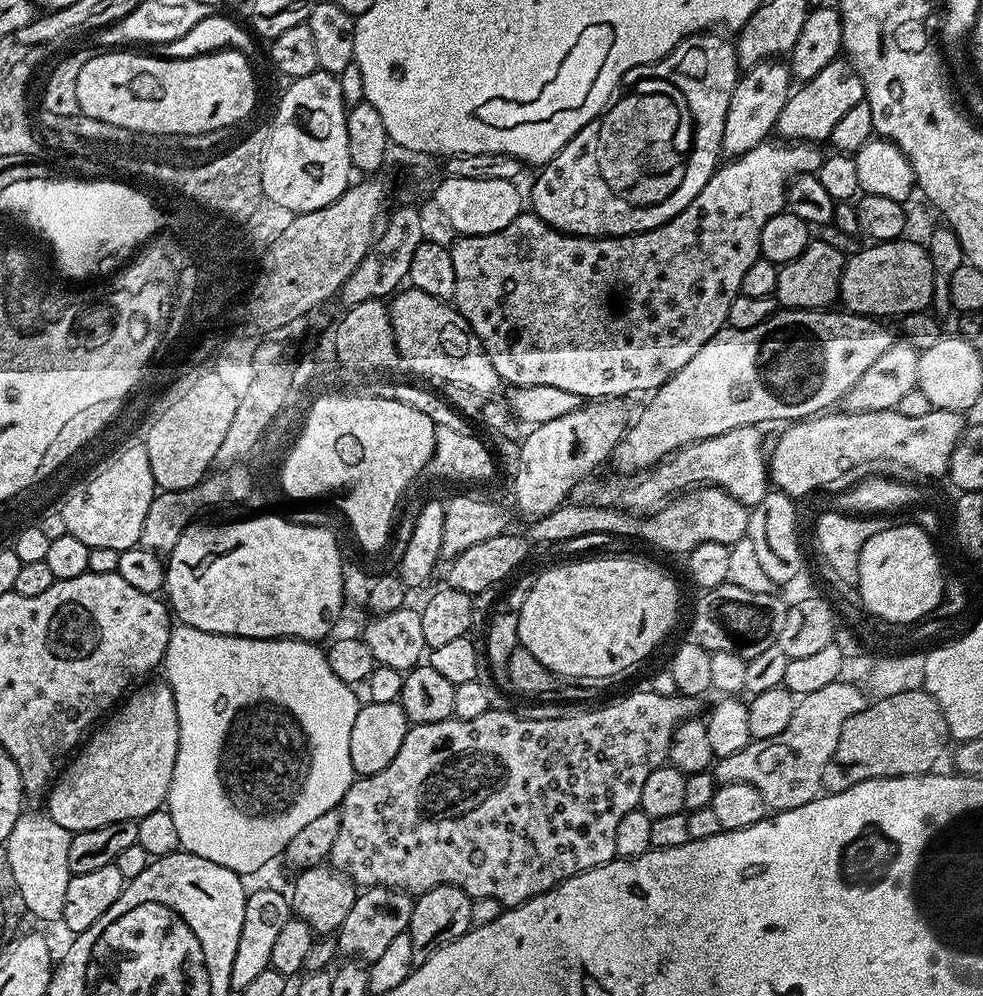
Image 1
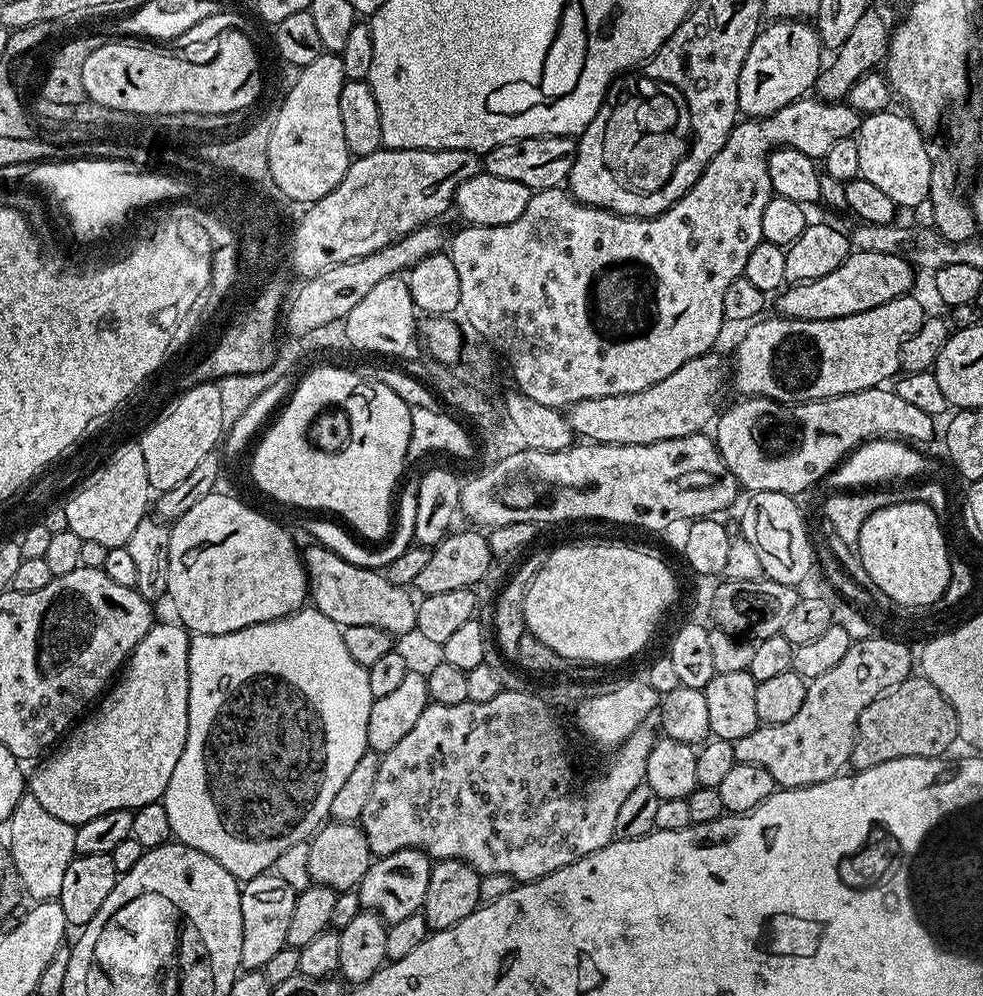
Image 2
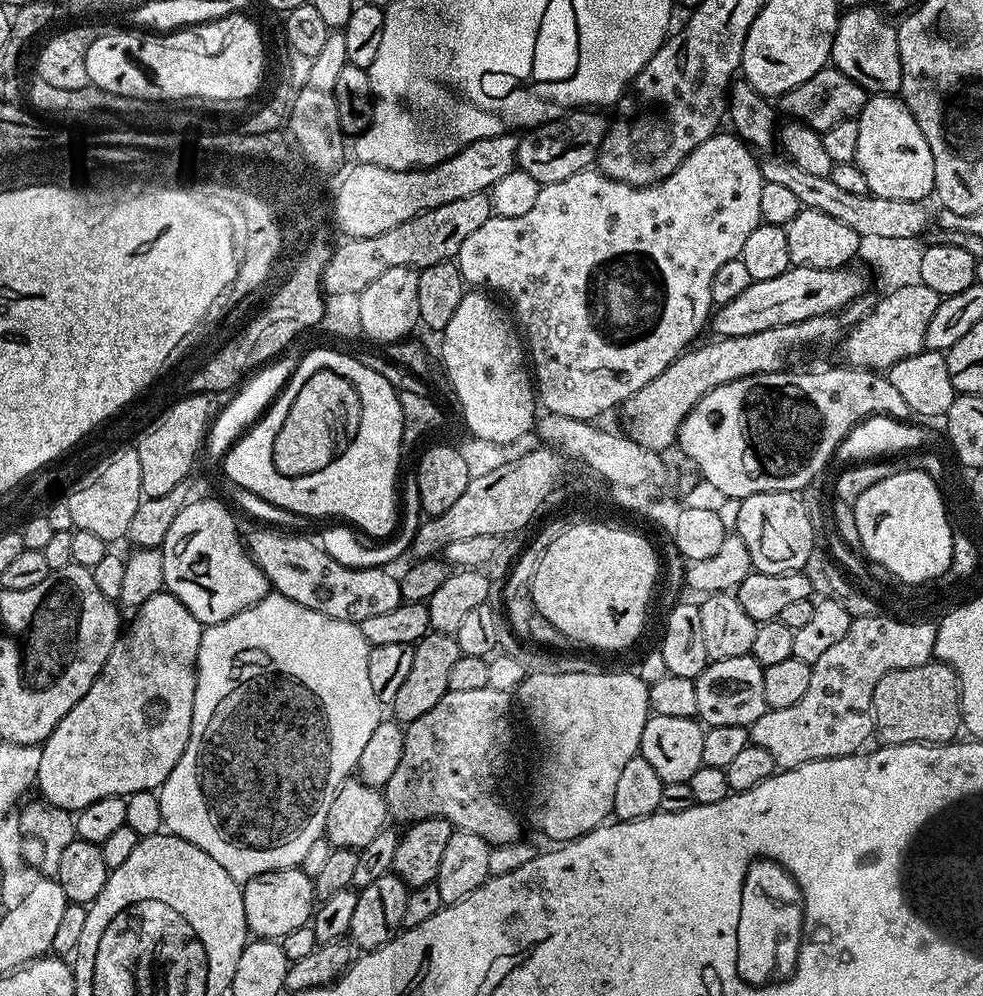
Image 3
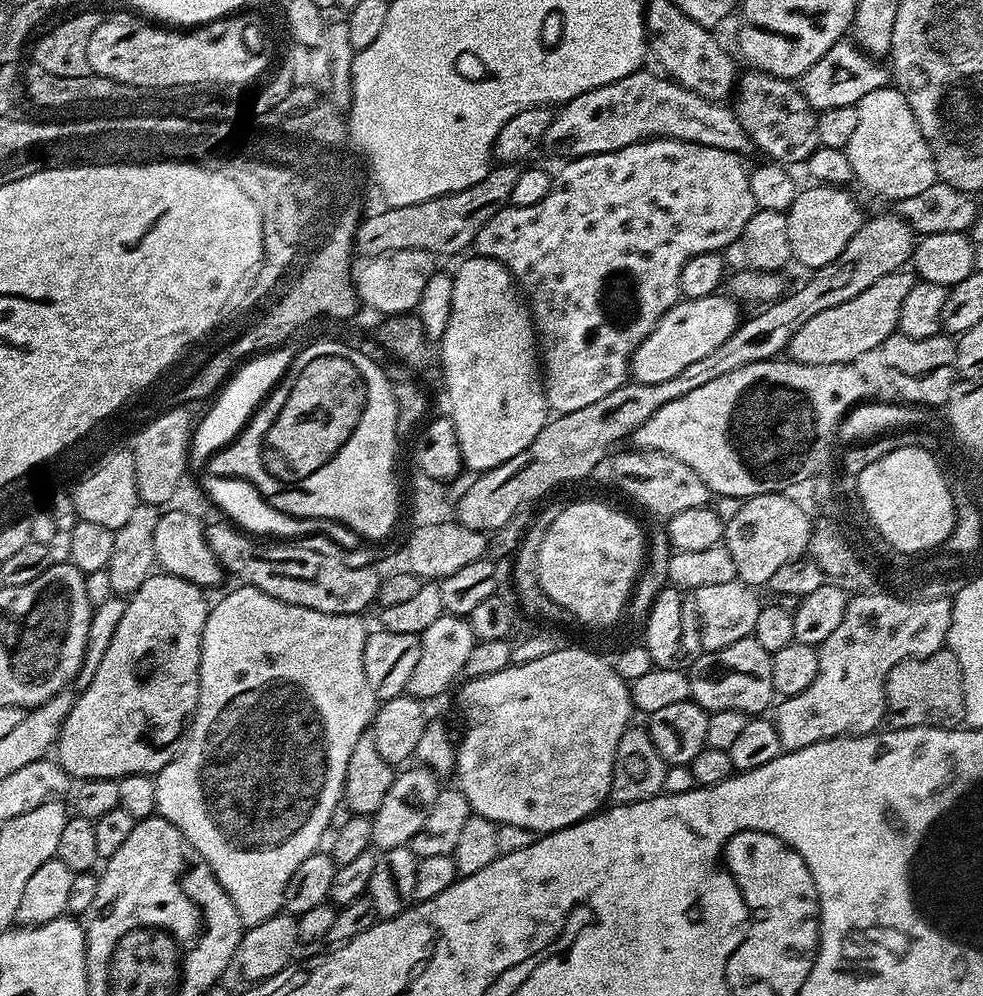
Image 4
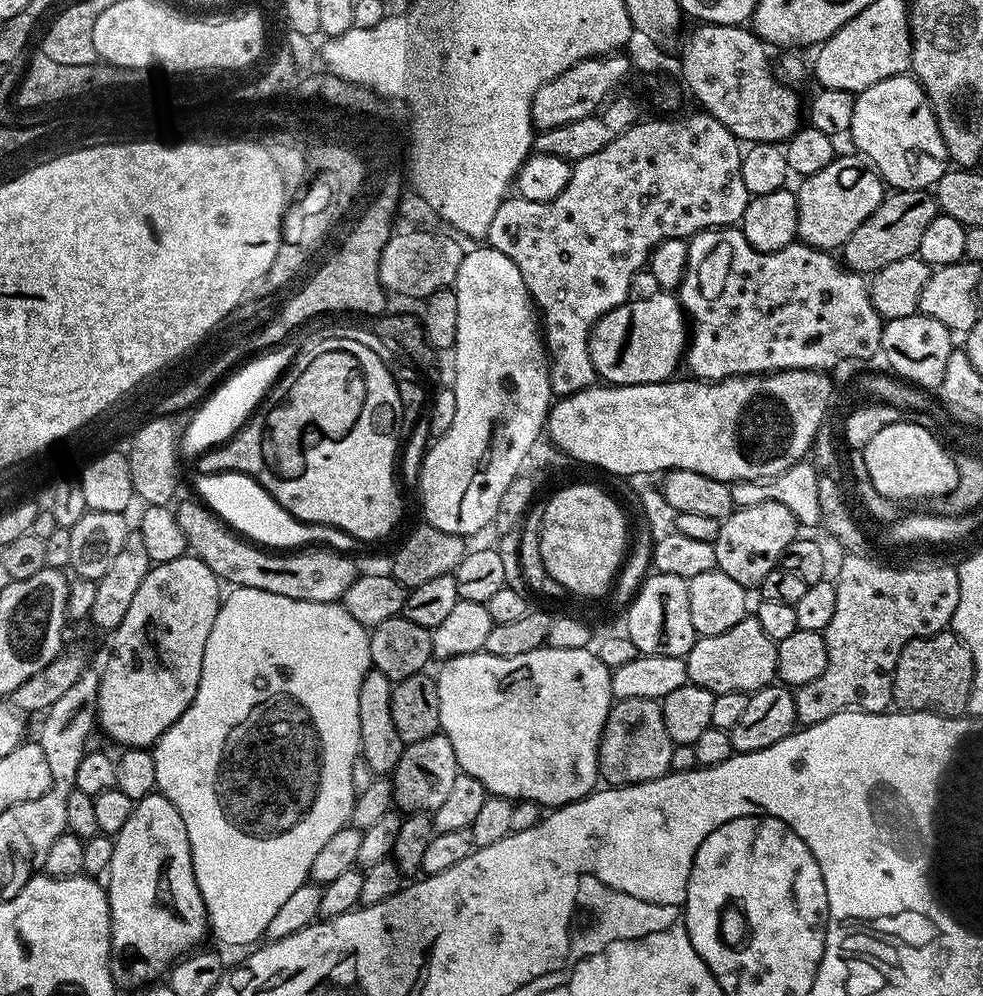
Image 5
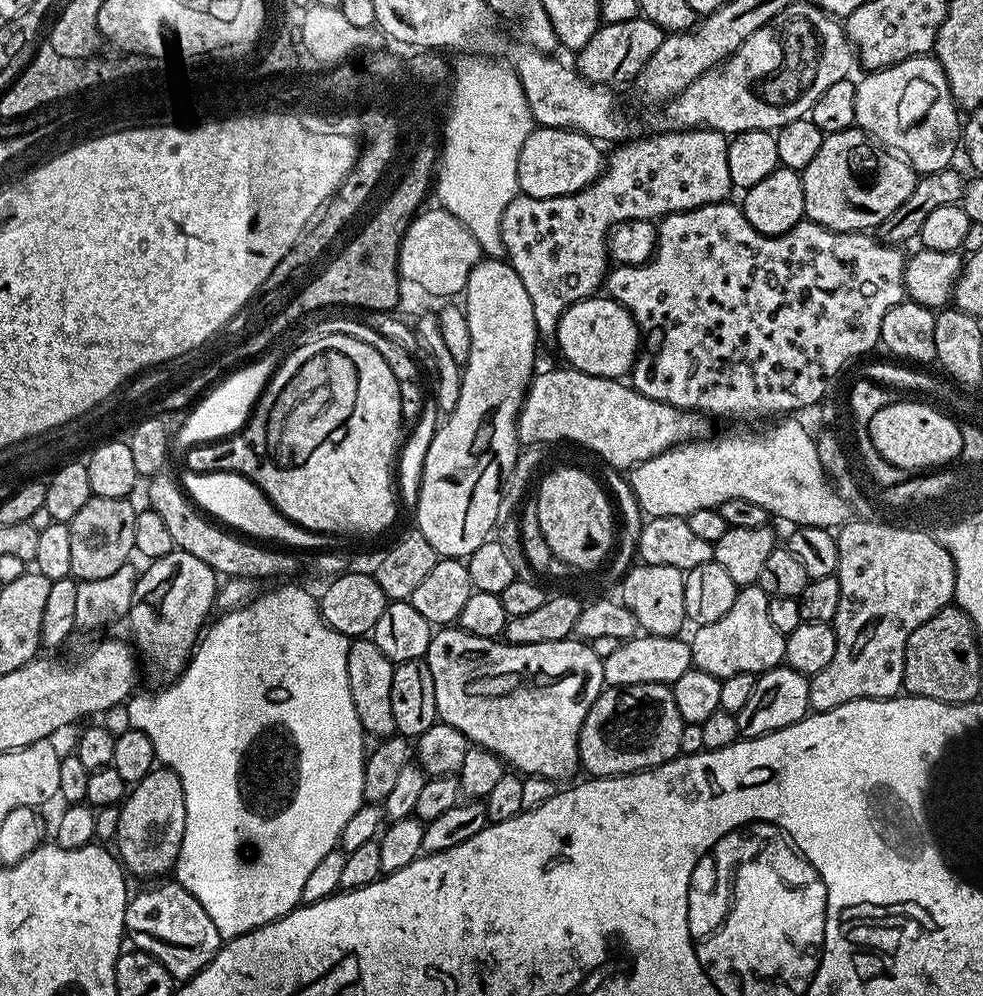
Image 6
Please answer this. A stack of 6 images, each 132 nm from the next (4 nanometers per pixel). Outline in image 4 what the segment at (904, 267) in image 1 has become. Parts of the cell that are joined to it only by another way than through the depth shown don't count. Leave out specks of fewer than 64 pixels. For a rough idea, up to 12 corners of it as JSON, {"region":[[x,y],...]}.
{"region":[[731,295],[680,301],[630,361],[638,384],[666,382],[742,323]]}

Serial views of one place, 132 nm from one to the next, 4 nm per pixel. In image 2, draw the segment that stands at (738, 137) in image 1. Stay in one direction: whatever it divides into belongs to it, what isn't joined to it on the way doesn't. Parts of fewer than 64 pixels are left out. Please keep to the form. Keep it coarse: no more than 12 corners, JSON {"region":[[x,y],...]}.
{"region":[[811,23],[761,27],[738,78],[740,112],[772,116],[820,77]]}

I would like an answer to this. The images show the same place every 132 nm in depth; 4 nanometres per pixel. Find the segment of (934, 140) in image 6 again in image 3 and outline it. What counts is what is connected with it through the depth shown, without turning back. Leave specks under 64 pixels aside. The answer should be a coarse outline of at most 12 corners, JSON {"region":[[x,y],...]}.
{"region":[[903,99],[858,117],[854,163],[871,195],[933,195],[934,154]]}

